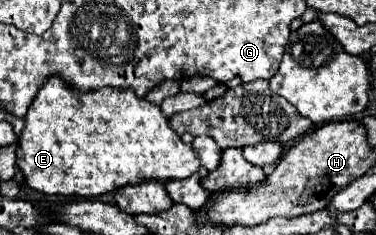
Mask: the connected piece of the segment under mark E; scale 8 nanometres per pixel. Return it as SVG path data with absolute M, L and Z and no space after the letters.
M51 77L25 115L17 165L31 189L67 197L99 197L145 179L187 179L201 167L201 161L195 149L169 129L167 121L159 105L139 99L133 91L105 87L81 93L69 89L59 77Z

